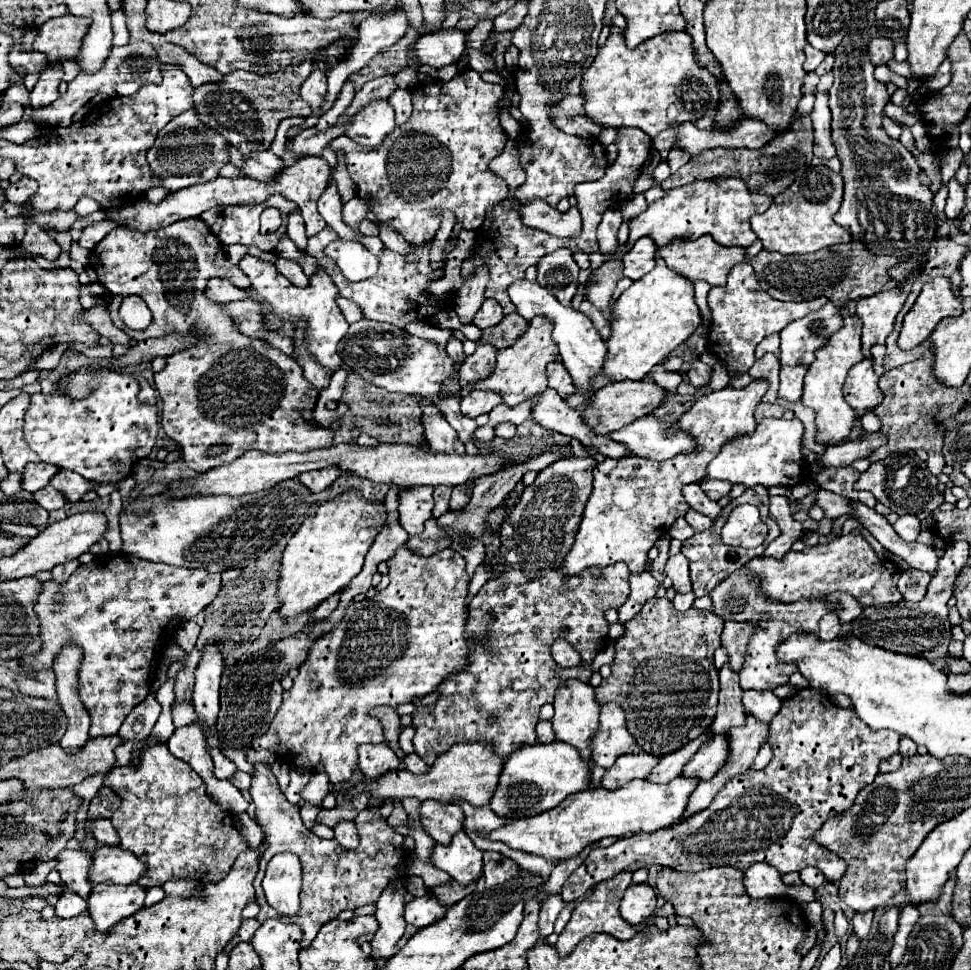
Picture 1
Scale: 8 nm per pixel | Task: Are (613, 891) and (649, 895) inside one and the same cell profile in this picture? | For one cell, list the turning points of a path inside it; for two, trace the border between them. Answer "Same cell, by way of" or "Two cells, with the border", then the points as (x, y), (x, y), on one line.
Two cells, with the border (632, 883), (625, 890), (619, 912), (623, 920), (637, 927)

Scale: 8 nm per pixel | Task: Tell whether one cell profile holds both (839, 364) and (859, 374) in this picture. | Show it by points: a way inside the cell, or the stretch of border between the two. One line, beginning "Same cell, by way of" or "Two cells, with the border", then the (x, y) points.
Two cells, with the border (859, 418), (855, 410), (847, 404), (843, 394), (843, 386), (849, 370), (866, 357)

